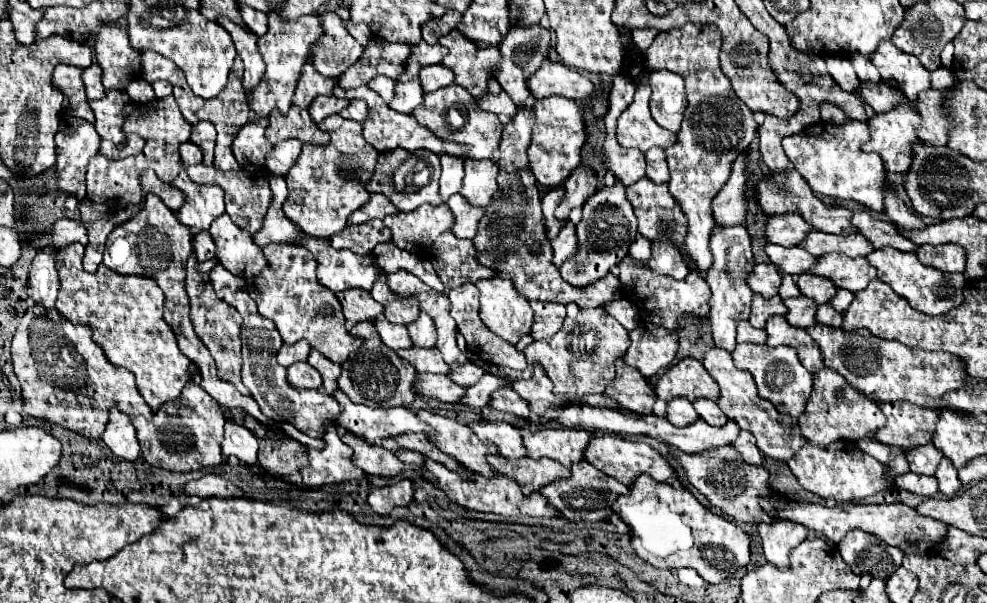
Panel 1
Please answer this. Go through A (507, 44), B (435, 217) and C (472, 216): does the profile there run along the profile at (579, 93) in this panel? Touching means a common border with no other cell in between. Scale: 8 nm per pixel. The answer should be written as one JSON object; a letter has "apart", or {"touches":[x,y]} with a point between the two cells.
{"A":{"touches":[530,75]},"B":"apart","C":"apart"}

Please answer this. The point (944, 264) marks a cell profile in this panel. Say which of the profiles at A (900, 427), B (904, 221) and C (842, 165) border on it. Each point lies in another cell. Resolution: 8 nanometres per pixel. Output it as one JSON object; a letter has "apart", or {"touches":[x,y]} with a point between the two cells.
{"A":"apart","B":"apart","C":"apart"}

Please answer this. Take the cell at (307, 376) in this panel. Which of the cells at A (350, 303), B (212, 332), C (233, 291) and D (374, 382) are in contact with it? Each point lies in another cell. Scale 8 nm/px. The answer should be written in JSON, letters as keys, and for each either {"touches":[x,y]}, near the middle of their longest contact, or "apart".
{"A":"apart","B":"apart","C":{"touches":[296,387]},"D":"apart"}

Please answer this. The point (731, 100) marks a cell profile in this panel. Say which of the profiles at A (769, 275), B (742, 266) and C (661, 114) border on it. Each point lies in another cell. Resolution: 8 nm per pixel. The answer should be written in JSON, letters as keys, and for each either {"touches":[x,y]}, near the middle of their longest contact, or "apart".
{"A":"apart","B":{"touches":[709,249]},"C":{"touches":[684,88]}}

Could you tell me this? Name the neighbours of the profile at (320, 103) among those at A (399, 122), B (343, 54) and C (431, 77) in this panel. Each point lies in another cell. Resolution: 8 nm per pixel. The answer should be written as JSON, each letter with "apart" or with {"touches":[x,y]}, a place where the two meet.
{"A":{"touches":[341,97]},"B":"apart","C":"apart"}

